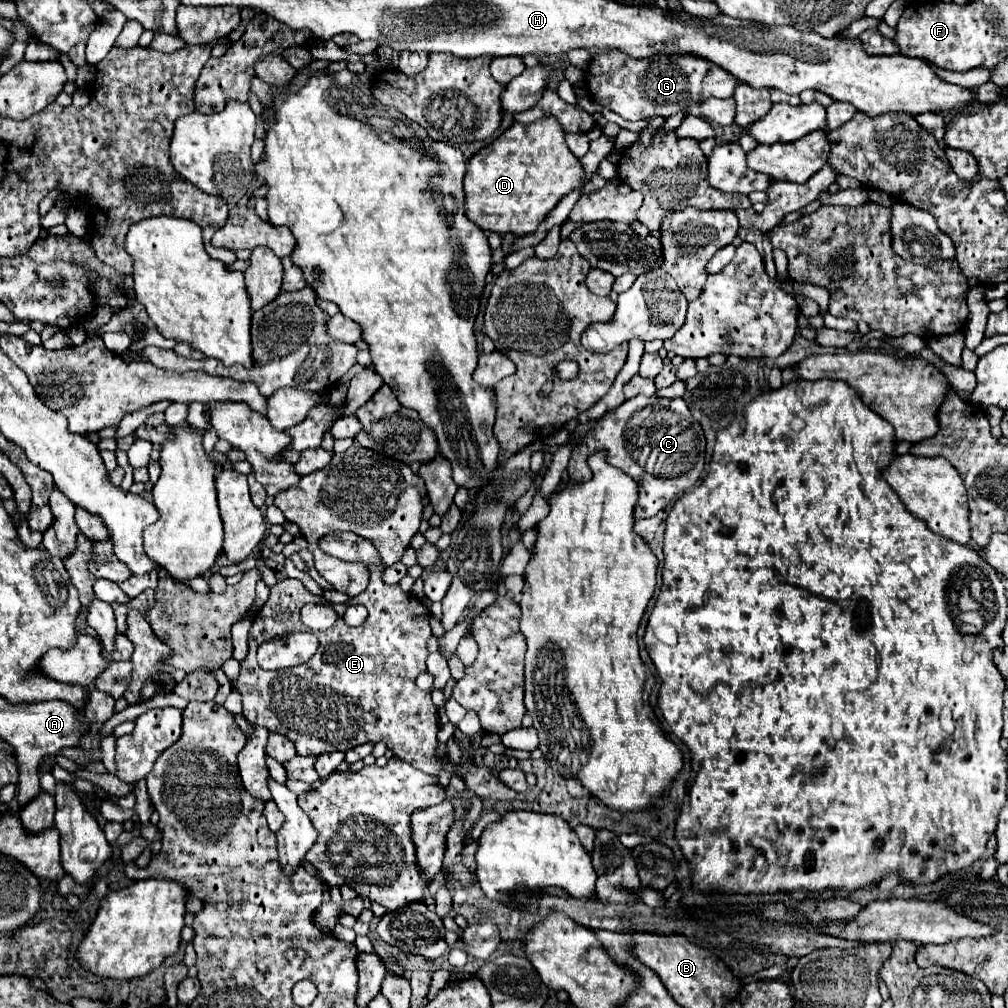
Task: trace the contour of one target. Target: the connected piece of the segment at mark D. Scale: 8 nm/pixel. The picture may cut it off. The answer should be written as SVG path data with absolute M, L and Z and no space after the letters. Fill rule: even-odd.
M543 117L531 125L513 123L503 135L499 135L491 145L483 147L477 155L473 155L467 163L467 173L463 181L465 191L465 209L467 219L475 221L479 229L493 231L493 233L513 233L515 237L523 237L533 233L545 215L575 187L583 185L585 169L575 155L571 155L565 133L559 127L555 117Z

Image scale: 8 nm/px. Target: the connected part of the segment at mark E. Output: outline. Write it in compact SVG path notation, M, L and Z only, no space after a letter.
M333 531L325 535L319 541L321 549L327 551L333 557L341 557L343 561L363 561L369 571L371 571L371 581L369 587L357 597L357 605L367 607L369 615L363 625L359 627L349 627L343 621L343 613L347 605L335 605L337 613L337 623L327 629L327 631L315 631L319 637L321 645L317 653L303 665L299 667L289 667L281 671L265 671L257 665L255 653L263 641L271 639L285 639L289 633L295 631L311 631L307 625L301 623L299 611L305 603L321 603L323 599L311 595L301 581L297 579L285 579L279 581L277 585L271 587L269 601L263 605L263 609L255 615L253 627L249 631L249 655L245 661L241 661L241 675L237 679L237 689L243 695L243 715L247 721L253 725L261 725L267 731L281 733L287 739L293 741L297 747L297 755L323 755L323 753L333 753L333 751L349 751L357 745L363 743L379 743L383 741L387 749L399 757L401 761L407 761L419 771L425 771L429 775L439 775L443 769L443 763L435 757L435 747L437 747L437 709L431 701L431 691L423 691L415 685L415 679L421 671L425 671L425 659L427 659L427 641L431 637L431 627L429 627L429 611L423 603L415 599L411 593L403 593L399 585L385 585L381 581L383 567L381 559L367 543L367 539L361 539L355 533L343 533L343 531Z

